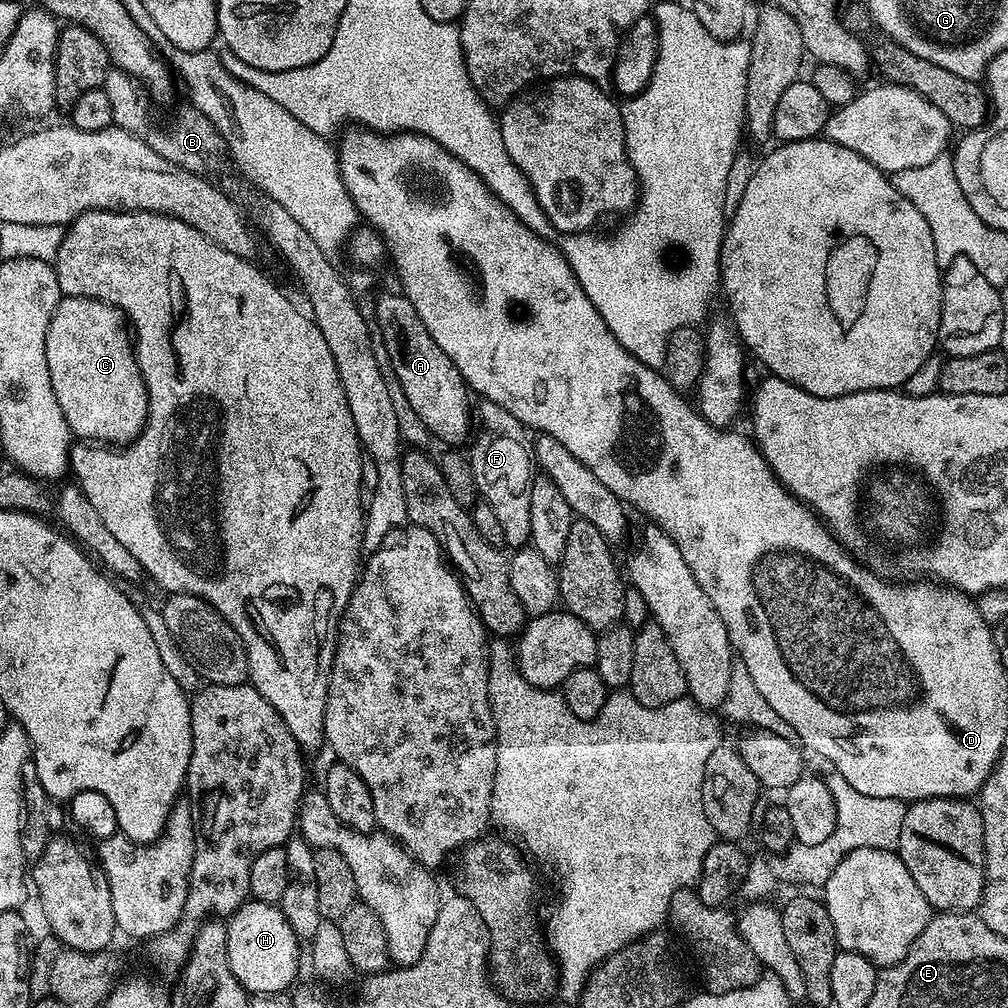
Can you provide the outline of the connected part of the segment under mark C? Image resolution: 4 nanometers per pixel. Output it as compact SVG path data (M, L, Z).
M84 296L61 297L47 328L46 362L58 406L66 418L69 431L77 439L123 446L139 436L148 416L148 391L137 365L135 347L126 318L119 309Z

